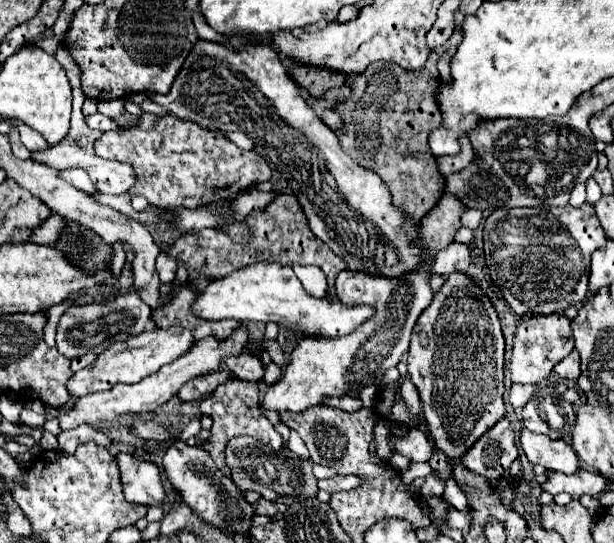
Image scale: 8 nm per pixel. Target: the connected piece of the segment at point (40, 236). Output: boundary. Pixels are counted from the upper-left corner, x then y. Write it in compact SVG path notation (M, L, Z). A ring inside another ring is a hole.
M49 215L41 225L37 225L29 237L31 243L43 243L49 245L49 239L57 239L57 227L61 227L61 223L57 223L59 215Z

